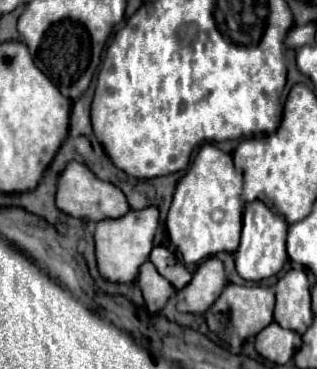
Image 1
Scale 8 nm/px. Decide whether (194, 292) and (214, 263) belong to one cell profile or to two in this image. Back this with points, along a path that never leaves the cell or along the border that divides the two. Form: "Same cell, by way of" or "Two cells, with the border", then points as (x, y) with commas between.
Same cell, by way of (200, 291)

